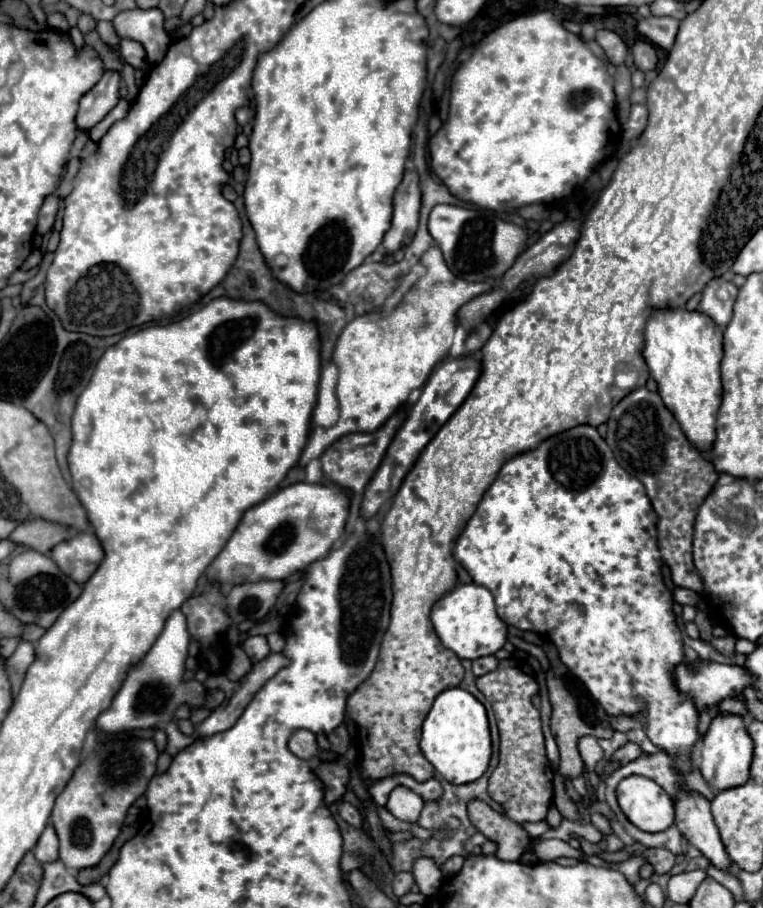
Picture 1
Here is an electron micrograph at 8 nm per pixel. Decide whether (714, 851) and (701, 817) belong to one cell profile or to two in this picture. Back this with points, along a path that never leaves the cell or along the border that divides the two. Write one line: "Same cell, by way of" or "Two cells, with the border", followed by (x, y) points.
Same cell, by way of (709, 833)

